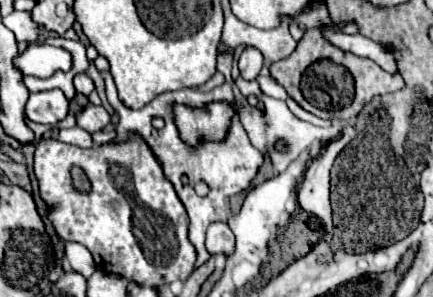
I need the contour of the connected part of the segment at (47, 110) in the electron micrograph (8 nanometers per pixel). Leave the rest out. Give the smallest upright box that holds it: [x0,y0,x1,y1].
[26,90,68,124]

